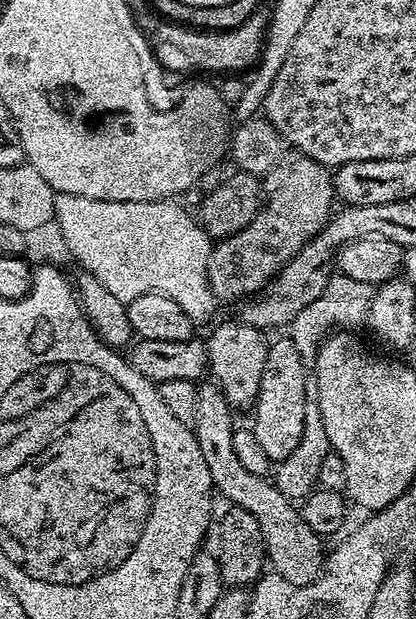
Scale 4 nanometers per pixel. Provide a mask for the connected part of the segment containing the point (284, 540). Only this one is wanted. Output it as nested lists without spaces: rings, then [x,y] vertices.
[[[233,460],[232,469],[216,469],[214,473],[214,489],[220,493],[237,509],[250,511],[254,519],[258,519],[258,527],[262,527],[264,548],[271,568],[282,579],[286,579],[294,587],[310,583],[324,568],[326,549],[323,549],[322,539],[310,527],[306,527],[304,518],[300,516],[299,508],[287,497],[283,497],[275,484],[270,483],[268,477],[250,475],[242,463]]]

